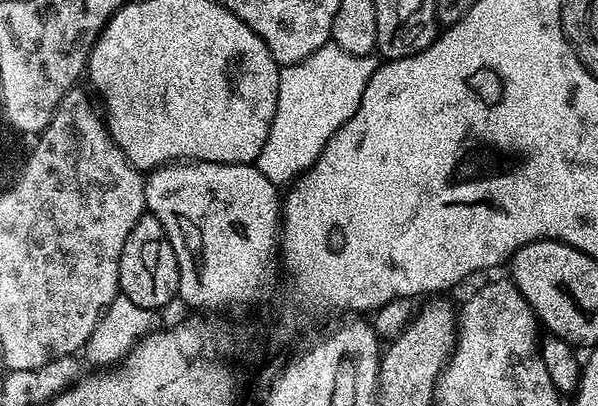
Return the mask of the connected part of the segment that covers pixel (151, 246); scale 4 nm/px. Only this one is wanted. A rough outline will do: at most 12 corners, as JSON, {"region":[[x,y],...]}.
{"region":[[149,211],[121,247],[119,292],[160,311],[179,295],[179,264]]}

